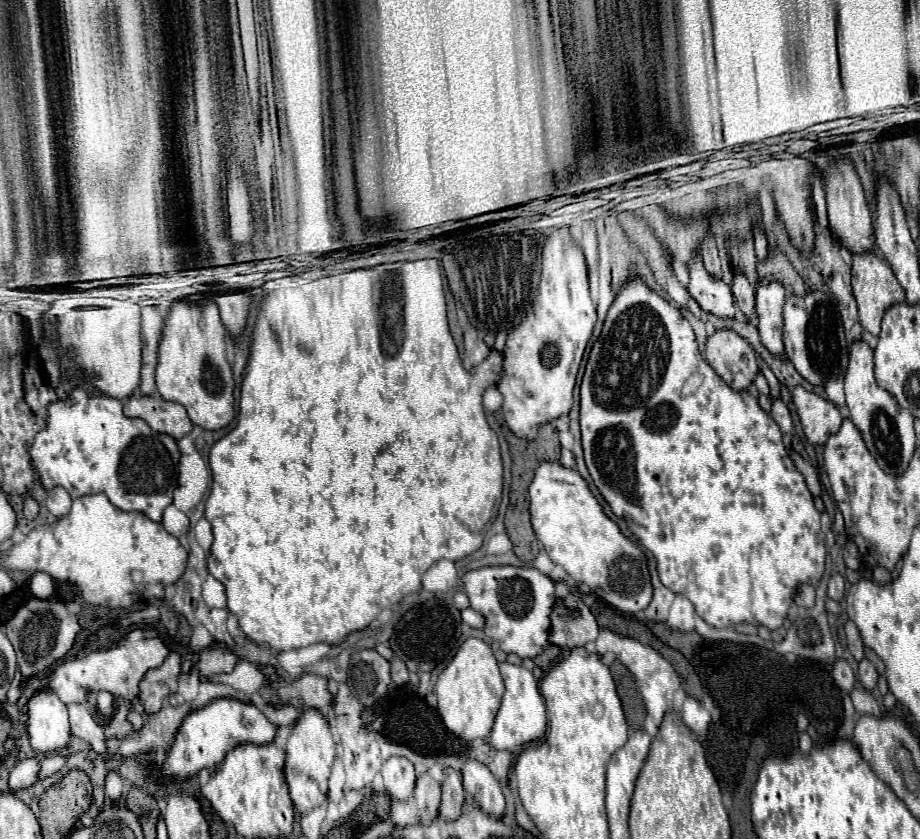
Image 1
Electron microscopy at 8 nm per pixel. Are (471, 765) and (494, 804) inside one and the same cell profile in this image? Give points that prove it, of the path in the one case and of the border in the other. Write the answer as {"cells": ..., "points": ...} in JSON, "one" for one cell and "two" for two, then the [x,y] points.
{"cells":"one","points":[[496,793],[495,804]]}

